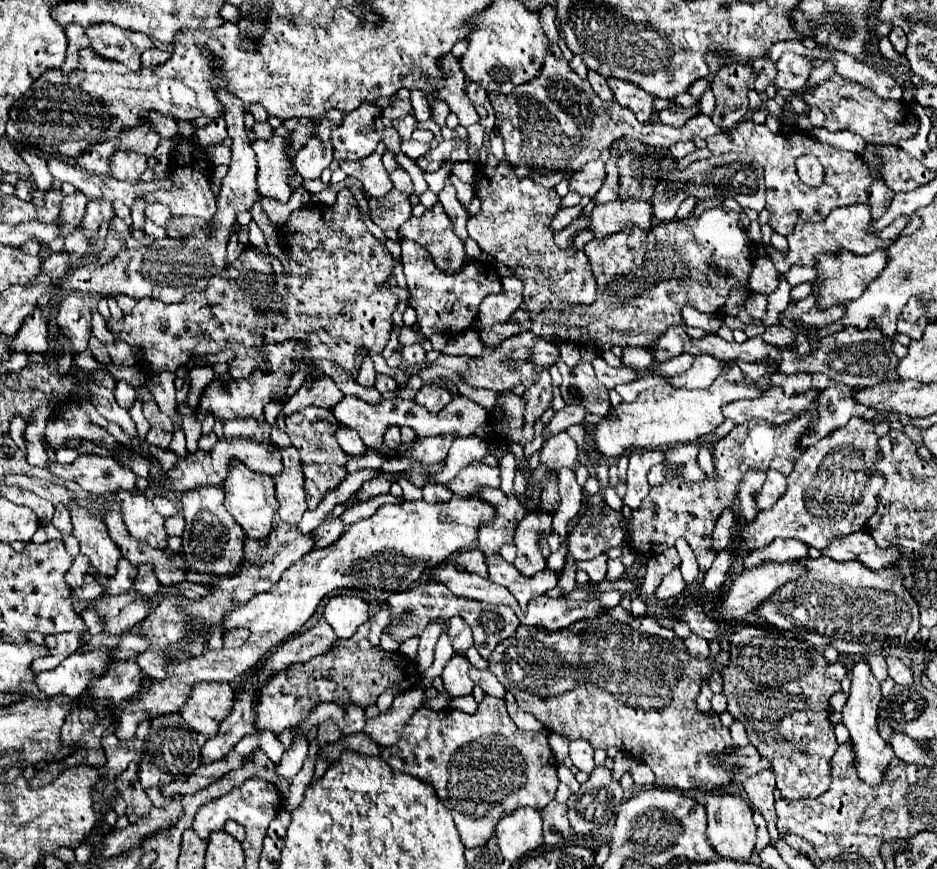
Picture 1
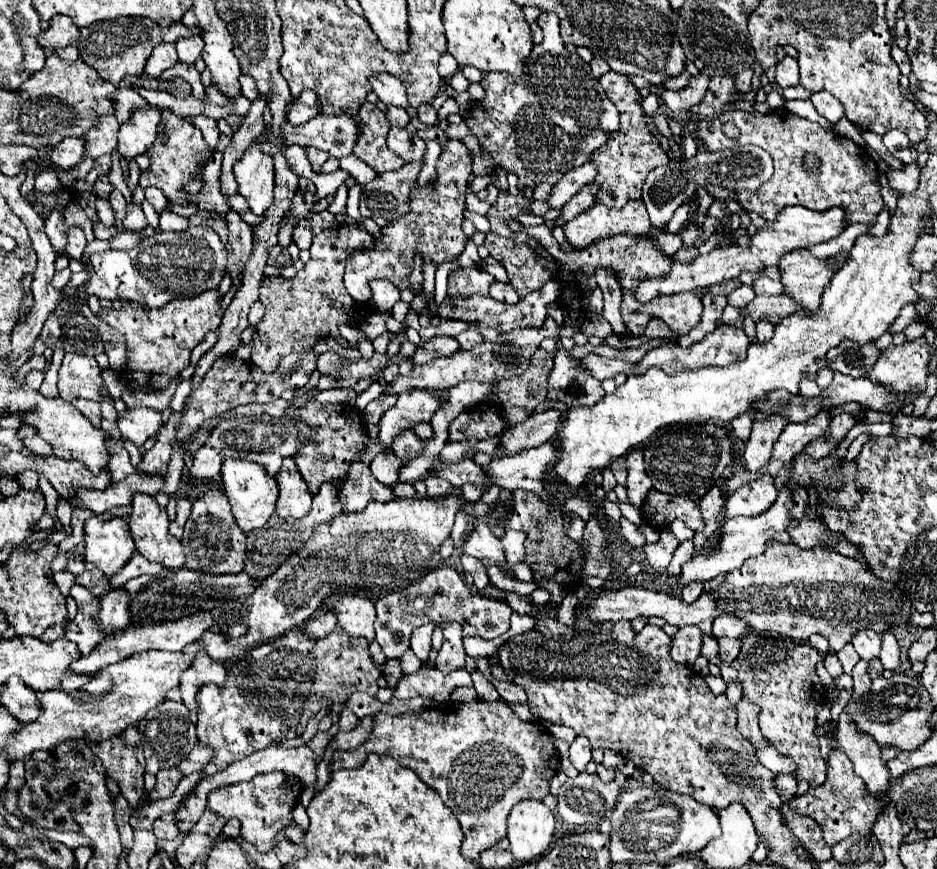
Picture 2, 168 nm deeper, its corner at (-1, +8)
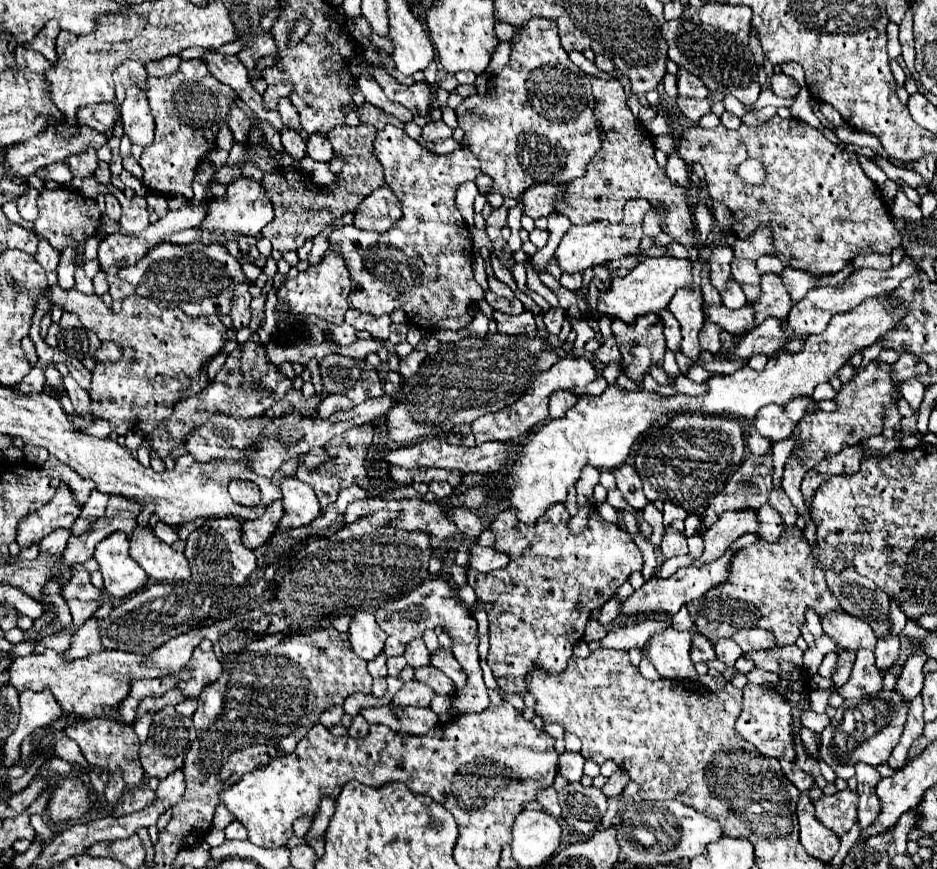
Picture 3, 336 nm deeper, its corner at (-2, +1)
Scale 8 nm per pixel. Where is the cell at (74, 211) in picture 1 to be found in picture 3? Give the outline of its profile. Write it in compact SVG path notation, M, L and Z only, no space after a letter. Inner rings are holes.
M44 238L40 240L40 244L38 244L38 252L36 252L36 262L46 270L46 272L50 272L50 270L56 270L56 266L58 266L58 260L60 260L60 252L56 252Z

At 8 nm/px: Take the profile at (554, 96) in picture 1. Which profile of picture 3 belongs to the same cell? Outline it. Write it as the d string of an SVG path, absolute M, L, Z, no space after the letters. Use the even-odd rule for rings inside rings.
M532 18L526 26L522 26L514 38L512 38L512 52L510 52L510 60L508 64L502 68L500 74L492 76L490 82L488 82L488 90L486 94L474 94L474 96L468 96L462 100L462 104L456 108L456 116L458 116L458 126L464 130L464 138L468 142L468 148L470 152L480 160L482 164L482 174L490 176L492 178L492 186L490 186L490 192L498 192L506 198L514 198L518 200L520 194L524 190L528 190L528 186L536 186L536 184L544 184L544 182L556 182L556 184L564 184L564 182L570 182L574 178L580 178L580 174L584 174L584 168L588 164L588 158L592 158L598 150L600 150L600 130L598 130L598 124L596 124L596 118L594 118L594 98L592 98L592 92L590 92L590 80L588 76L570 62L568 54L564 52L564 48L560 46L560 38L558 38L558 30L556 30L556 24L546 20L546 18Z

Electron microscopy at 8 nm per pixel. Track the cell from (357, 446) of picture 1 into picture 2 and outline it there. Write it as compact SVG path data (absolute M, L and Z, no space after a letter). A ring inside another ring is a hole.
M367 439L367 447L357 455L357 459L351 461L351 467L345 475L345 481L341 485L341 491L337 495L343 513L363 511L369 501L387 501L391 499L391 487L381 485L369 469L369 463L373 457L377 457L383 451L383 443L377 439Z

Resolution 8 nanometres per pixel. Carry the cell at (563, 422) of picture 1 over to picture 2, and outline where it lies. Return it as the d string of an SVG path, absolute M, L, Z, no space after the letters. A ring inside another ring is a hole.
M557 409L533 413L525 423L519 423L503 433L501 447L507 455L515 455L525 449L537 447L545 441L551 441L557 435L559 423L563 423L563 413Z

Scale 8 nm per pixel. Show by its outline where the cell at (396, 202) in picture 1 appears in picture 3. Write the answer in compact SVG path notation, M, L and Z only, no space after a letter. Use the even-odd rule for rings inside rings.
M382 186L380 190L374 190L356 210L354 226L358 230L368 232L386 232L400 220L400 202L392 194L388 186Z

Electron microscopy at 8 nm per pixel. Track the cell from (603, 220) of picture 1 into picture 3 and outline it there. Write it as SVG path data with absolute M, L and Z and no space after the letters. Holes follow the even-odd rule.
M636 198L626 202L626 210L624 210L624 220L620 224L610 224L610 222L592 222L586 226L570 226L568 232L562 236L554 258L560 266L562 272L566 274L576 274L576 272L584 272L590 266L596 264L604 264L608 260L616 260L616 258L624 258L628 254L636 254L640 238L642 238L642 216L652 208L652 204L644 198Z

